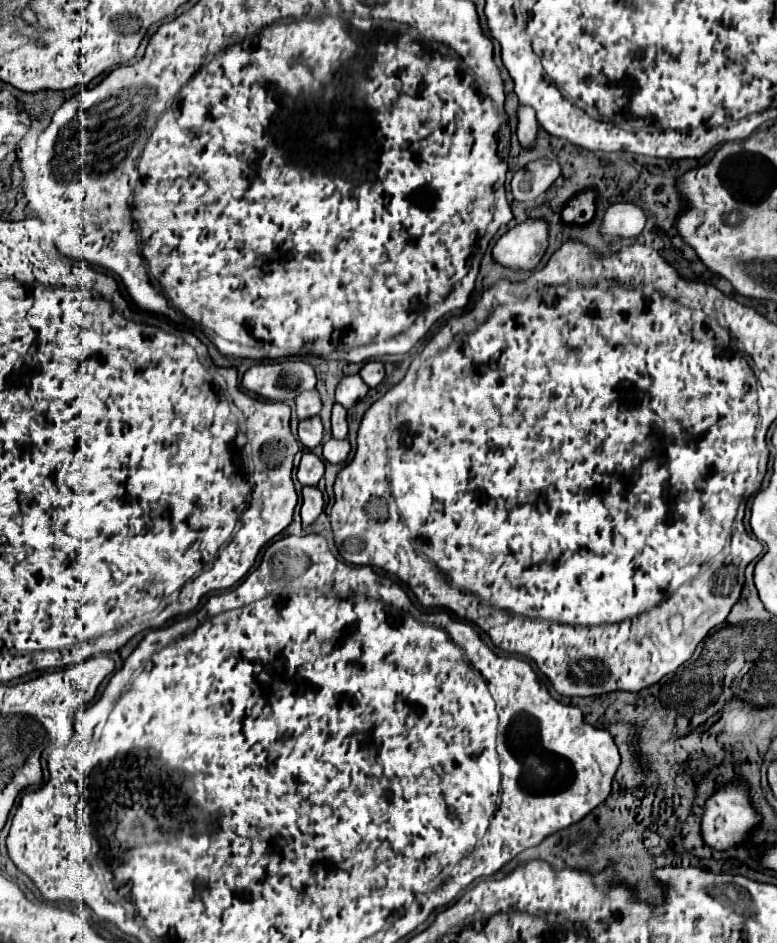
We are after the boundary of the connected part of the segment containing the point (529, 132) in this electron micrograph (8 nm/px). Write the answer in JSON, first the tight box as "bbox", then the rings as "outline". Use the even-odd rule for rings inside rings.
{"bbox":[517,105,537,147],"outline":[[[519,105],[517,107],[517,137],[525,147],[531,147],[537,137],[537,119],[531,107]]]}

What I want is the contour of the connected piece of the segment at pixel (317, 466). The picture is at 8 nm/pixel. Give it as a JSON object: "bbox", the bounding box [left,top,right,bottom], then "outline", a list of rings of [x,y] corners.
{"bbox":[297,453,325,485],"outline":[[[305,453],[297,467],[297,479],[301,485],[317,485],[325,473],[325,463],[315,453]]]}

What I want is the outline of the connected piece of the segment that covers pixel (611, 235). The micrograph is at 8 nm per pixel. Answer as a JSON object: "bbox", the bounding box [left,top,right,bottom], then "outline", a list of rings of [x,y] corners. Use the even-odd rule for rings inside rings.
{"bbox":[601,203,645,241],"outline":[[[613,203],[603,219],[601,233],[607,241],[637,237],[645,227],[645,211],[635,203]]]}

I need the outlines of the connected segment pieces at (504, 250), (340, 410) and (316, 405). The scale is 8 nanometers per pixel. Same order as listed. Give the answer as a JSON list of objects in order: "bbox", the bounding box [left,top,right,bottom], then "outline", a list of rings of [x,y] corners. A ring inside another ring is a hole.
[{"bbox":[493,219,549,269],"outline":[[[527,219],[513,229],[505,231],[493,247],[497,263],[513,269],[533,269],[549,245],[549,223],[539,219]]]},{"bbox":[331,403,347,439],"outline":[[[335,403],[333,415],[331,415],[331,425],[333,425],[333,437],[335,439],[345,439],[347,437],[347,419],[345,417],[347,417],[345,407]]]},{"bbox":[295,389,321,419],"outline":[[[315,389],[313,391],[303,391],[295,401],[297,401],[299,419],[313,417],[321,411],[321,399],[319,399],[319,393]]]}]

